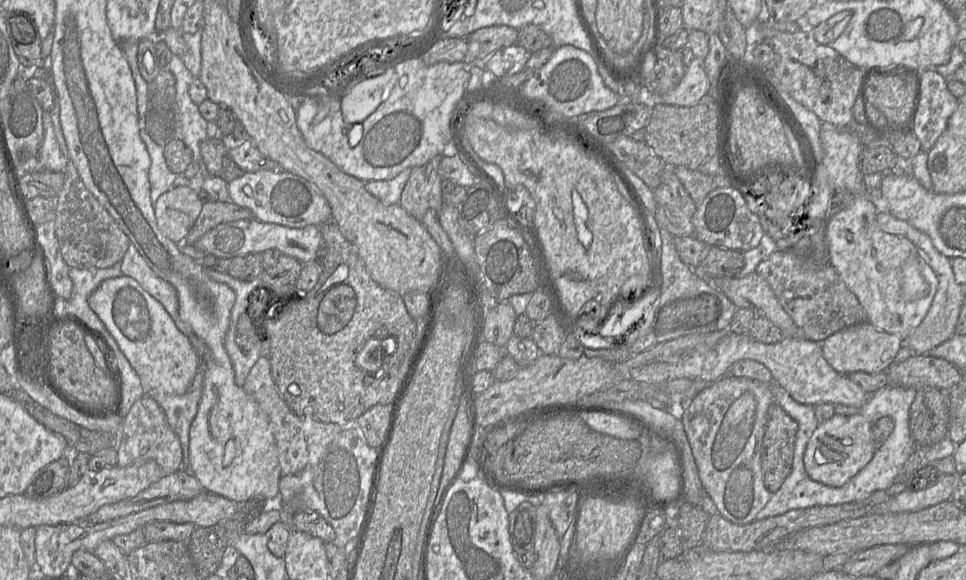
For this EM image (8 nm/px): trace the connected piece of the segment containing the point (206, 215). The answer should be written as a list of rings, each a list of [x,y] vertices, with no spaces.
[[[211,201],[203,204],[202,211],[188,233],[185,243],[195,243],[209,230],[222,223],[243,219],[255,219],[251,210],[233,202]]]

